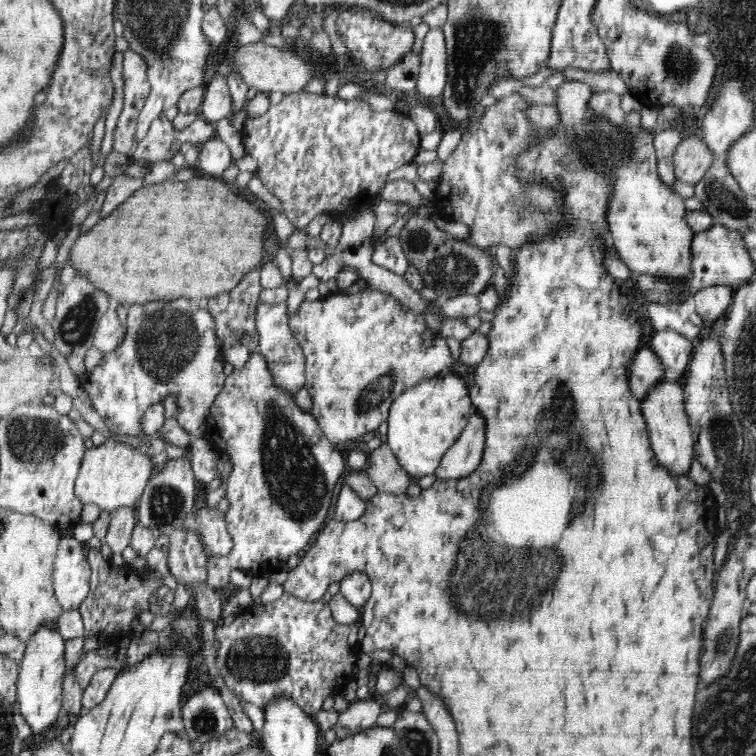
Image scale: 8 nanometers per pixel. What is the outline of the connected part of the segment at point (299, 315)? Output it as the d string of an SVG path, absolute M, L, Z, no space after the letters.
M366 286L362 292L358 292L358 294L348 294L347 292L334 292L330 294L329 296L325 298L319 298L314 301L306 300L304 299L299 306L299 309L296 310L295 313L289 313L288 317L288 326L290 327L290 330L292 331L292 334L295 336L295 339L300 343L300 347L302 348L302 351L304 352L304 355L306 357L306 384L305 389L308 390L310 393L310 396L312 397L312 410L311 413L316 417L316 420L318 421L318 424L320 425L320 428L322 429L322 432L326 435L326 438L329 440L329 442L332 442L337 447L341 447L342 444L346 444L346 442L355 442L358 444L360 440L362 439L362 436L366 434L366 432L372 432L377 431L378 426L382 424L383 420L387 420L390 406L392 406L392 402L394 402L394 398L398 398L400 394L402 394L408 387L412 385L420 384L423 380L429 379L430 377L434 376L440 376L440 372L444 370L445 366L448 366L449 368L452 366L452 359L451 354L448 354L448 347L447 341L444 337L440 336L438 333L434 333L431 329L428 328L428 324L426 323L426 320L424 318L424 312L422 314L416 314L414 313L414 310L410 310L410 308L406 308L402 302L400 302L397 298L394 298L392 294L386 294L385 292L380 292L379 290L376 290L375 288L372 288L371 286Z

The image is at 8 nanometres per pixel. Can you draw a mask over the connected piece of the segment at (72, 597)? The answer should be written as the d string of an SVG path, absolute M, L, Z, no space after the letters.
M61 537L53 565L53 588L62 609L79 609L90 591L91 565L74 537Z

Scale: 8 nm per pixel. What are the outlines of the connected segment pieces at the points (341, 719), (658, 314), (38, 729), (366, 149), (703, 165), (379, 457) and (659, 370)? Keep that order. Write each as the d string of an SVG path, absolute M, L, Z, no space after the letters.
M380 698L376 700L359 699L349 703L348 709L336 719L336 738L358 734L366 729L376 727L376 719L384 709Z
M649 302L647 311L647 316L651 318L654 330L673 330L697 343L698 336L700 336L700 327L695 326L690 320L681 318L676 306L666 307L664 303Z
M58 626L41 627L35 636L26 642L24 658L22 658L17 681L17 700L19 713L25 718L36 738L44 739L44 734L58 720L63 700L63 678L65 665L65 638L60 635Z
M325 93L286 96L279 104L271 106L266 114L248 117L240 133L246 154L256 158L256 176L280 199L284 213L296 232L304 232L305 226L318 214L366 210L384 188L386 176L415 160L421 149L418 127L407 114L395 110L376 112L363 100L342 100L337 95Z
M686 138L673 155L675 177L686 184L698 184L712 166L713 159L713 153L702 140Z
M382 443L370 453L364 470L380 493L404 495L410 485L409 474L400 466L388 443Z
M640 348L628 366L630 391L640 401L646 394L666 378L664 364L648 348Z

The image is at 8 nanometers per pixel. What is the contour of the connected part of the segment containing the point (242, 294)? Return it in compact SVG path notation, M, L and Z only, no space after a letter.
M254 269L252 272L248 272L248 276L244 276L240 280L240 284L236 288L232 288L232 292L208 300L207 309L213 316L215 333L222 352L230 350L230 348L234 348L238 344L240 346L246 346L251 354L257 352L259 348L259 336L256 330L256 317L254 317L254 312L256 312L258 302L261 302L261 290L259 270Z

